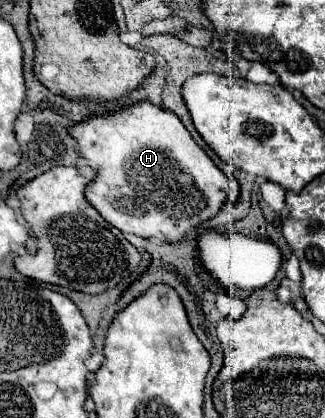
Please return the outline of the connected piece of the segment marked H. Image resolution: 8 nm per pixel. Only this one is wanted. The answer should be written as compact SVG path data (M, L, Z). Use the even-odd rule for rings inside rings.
M139 102L135 106L115 110L109 116L85 120L71 128L71 136L77 140L81 156L87 158L89 166L97 172L97 178L85 188L87 200L123 234L157 238L175 244L183 240L191 228L217 216L227 204L227 176L191 138L173 112L157 108L151 102Z

